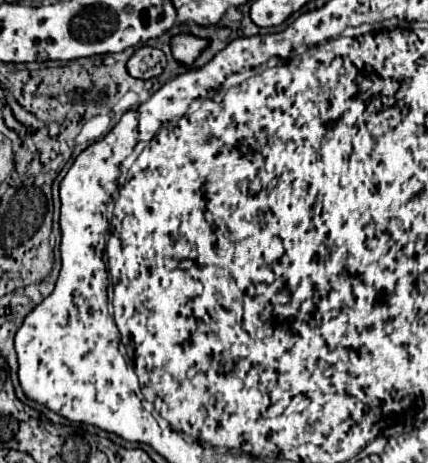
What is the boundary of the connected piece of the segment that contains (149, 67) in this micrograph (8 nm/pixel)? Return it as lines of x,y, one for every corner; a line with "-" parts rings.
154,47
136,49
126,65
130,77
142,79
142,81
158,77
164,71
164,67
166,67
166,55

